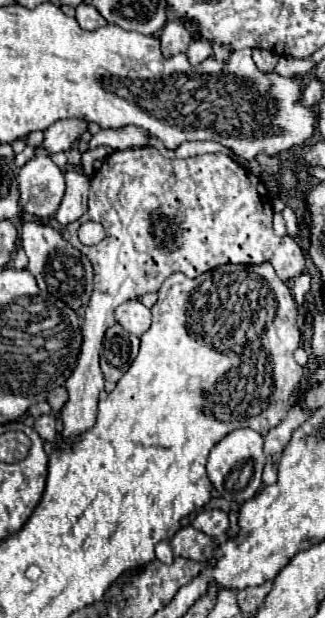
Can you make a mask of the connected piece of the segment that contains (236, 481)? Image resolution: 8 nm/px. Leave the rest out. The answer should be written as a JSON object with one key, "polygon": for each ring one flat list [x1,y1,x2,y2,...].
{"polygon":[[243,427,243,429,235,429,229,435,225,435,211,449,209,463,207,463,207,473,209,473,209,479,211,479,213,487,221,493,221,497,225,497,227,501,245,503,251,497,255,497,255,493,261,489,263,465,265,465,263,437,257,431,253,431,249,427]]}

